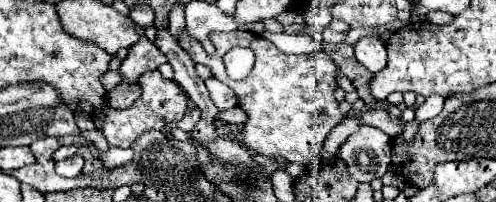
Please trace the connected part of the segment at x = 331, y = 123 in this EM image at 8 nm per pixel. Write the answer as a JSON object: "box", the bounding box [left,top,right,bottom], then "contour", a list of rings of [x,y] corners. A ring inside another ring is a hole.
{"box":[178,28,345,165],"contour":[[[185,28],[178,33],[178,45],[190,55],[190,59],[194,63],[206,65],[208,69],[212,67],[212,75],[236,93],[238,105],[248,113],[248,121],[244,125],[244,145],[260,155],[284,157],[286,161],[300,165],[306,165],[318,157],[328,133],[345,117],[334,97],[334,89],[338,87],[336,73],[340,71],[336,63],[326,53],[280,53],[278,47],[264,37],[246,31],[212,33],[208,39],[214,45],[212,55],[206,53],[204,45],[187,33]],[[238,46],[249,47],[254,51],[256,65],[248,75],[226,75],[222,59],[230,47]]]}

